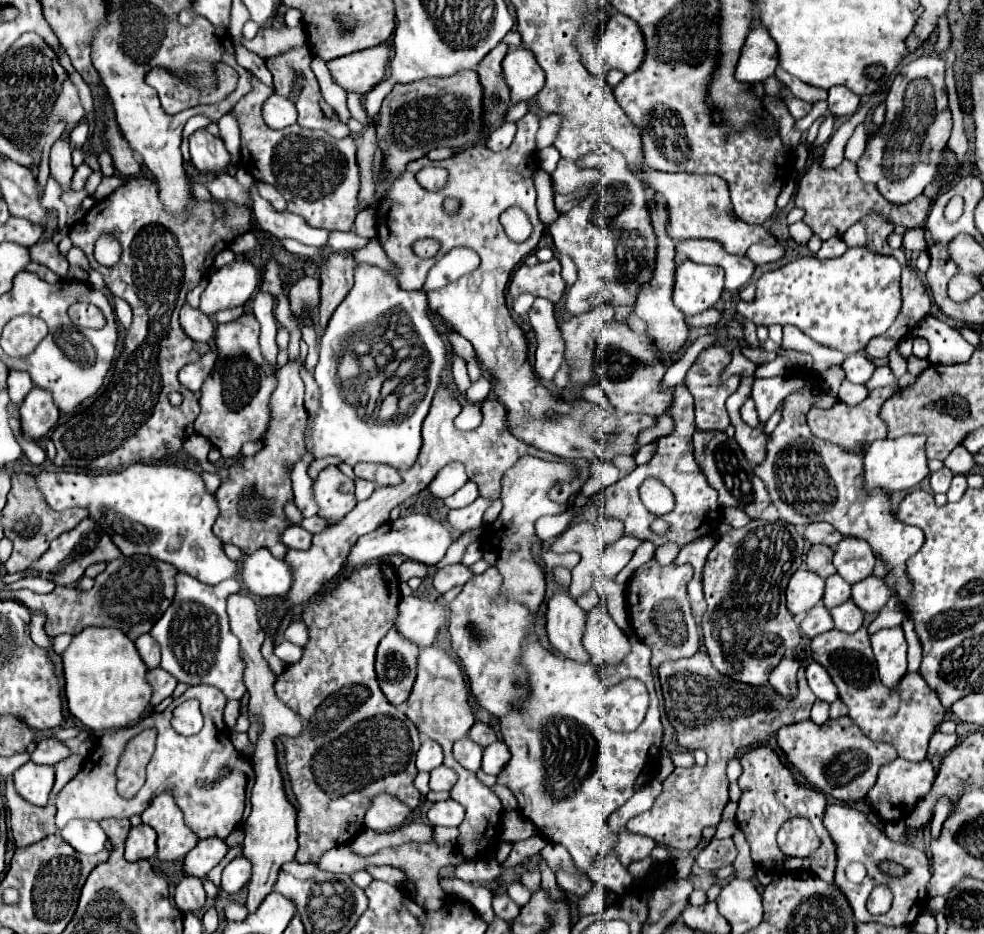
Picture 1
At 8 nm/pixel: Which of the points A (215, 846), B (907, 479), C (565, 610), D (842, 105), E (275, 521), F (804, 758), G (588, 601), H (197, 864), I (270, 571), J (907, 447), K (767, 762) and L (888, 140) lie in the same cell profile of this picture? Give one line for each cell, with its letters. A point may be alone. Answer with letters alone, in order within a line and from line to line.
A H
B J
C
D
E
F
G
I
K
L

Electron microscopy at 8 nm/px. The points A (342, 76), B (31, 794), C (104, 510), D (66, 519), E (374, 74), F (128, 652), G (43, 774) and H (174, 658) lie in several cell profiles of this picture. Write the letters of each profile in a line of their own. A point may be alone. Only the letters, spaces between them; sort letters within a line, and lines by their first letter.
A E
B G
C
D
F
H

